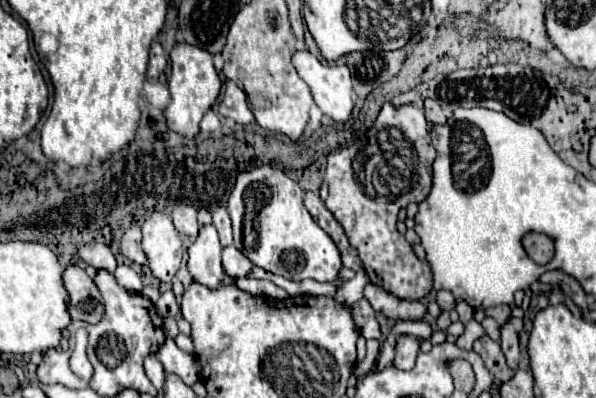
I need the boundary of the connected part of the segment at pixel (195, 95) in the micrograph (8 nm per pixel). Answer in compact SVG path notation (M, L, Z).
M177 44L171 50L171 66L173 66L173 74L169 78L171 102L165 108L165 120L167 120L169 130L191 140L199 134L199 122L201 122L203 114L219 98L221 78L213 66L213 56L207 50L199 50L189 44Z

